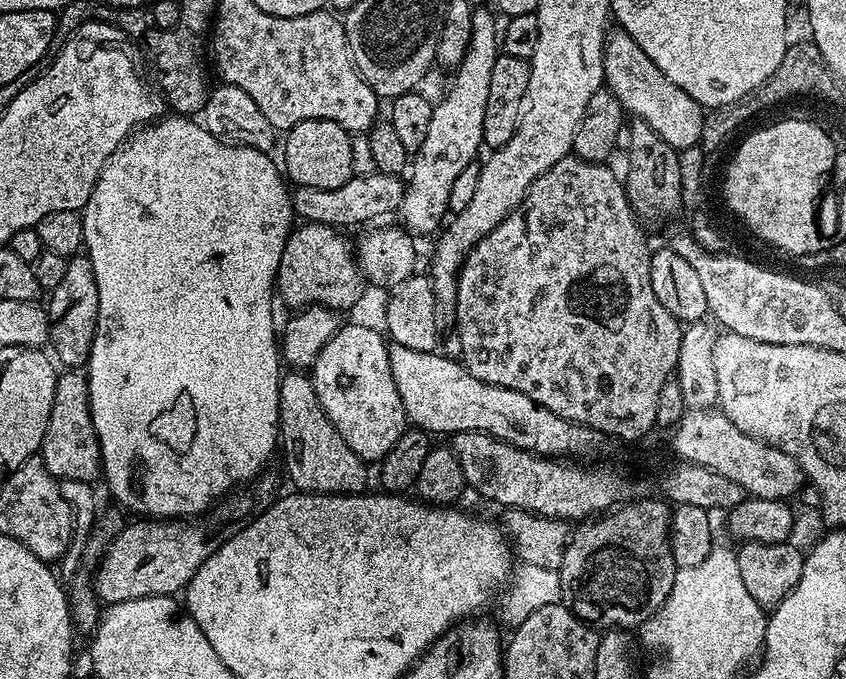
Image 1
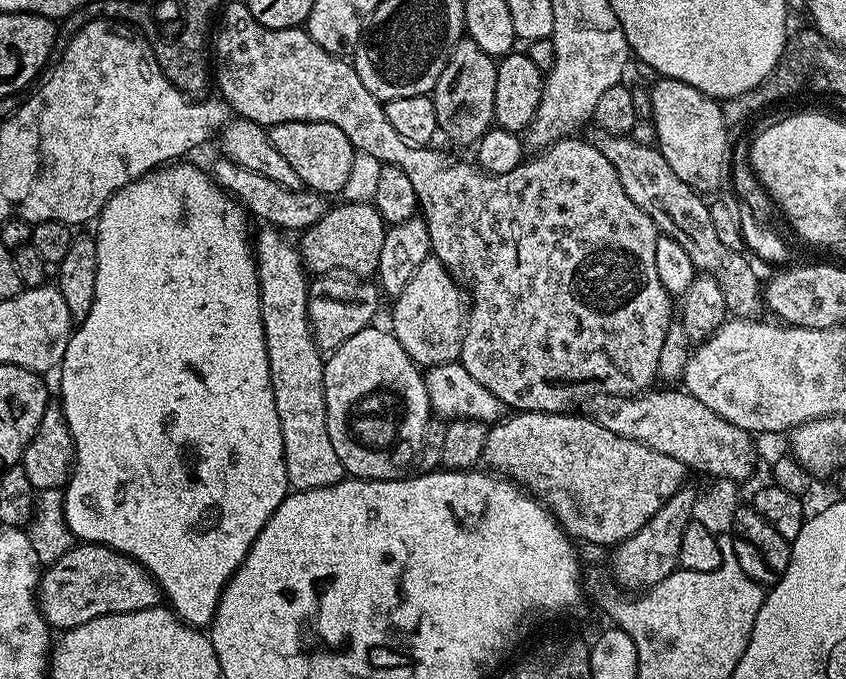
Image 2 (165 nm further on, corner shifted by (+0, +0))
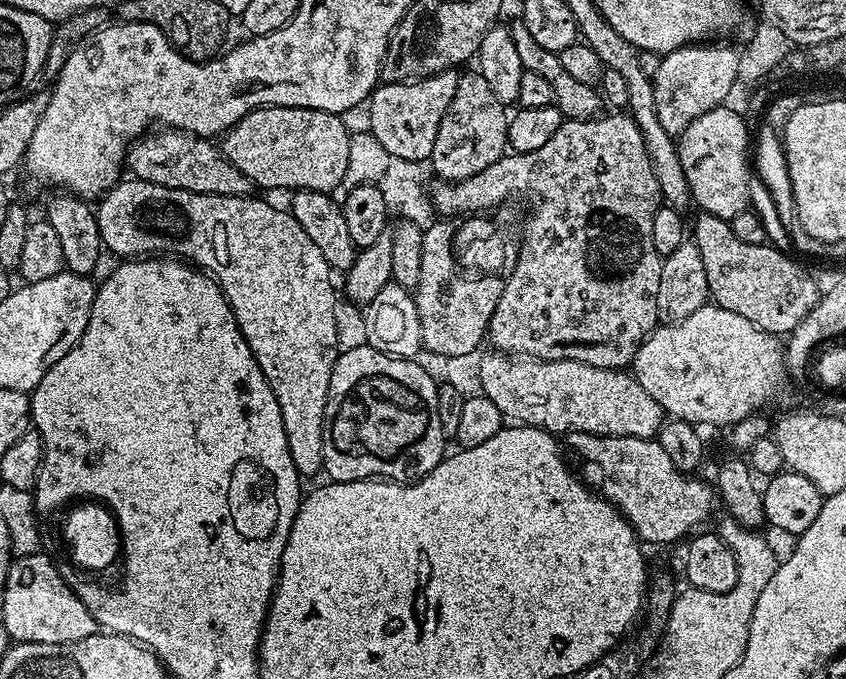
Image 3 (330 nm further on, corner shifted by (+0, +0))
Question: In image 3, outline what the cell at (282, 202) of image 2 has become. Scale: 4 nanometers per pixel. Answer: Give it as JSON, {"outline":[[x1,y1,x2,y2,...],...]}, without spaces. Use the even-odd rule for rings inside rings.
{"outline":[[160,130,157,136,147,135,130,156,130,172,137,180,158,186,177,188,211,196,248,196,254,185,248,176,228,161,211,139,193,136,187,132]]}

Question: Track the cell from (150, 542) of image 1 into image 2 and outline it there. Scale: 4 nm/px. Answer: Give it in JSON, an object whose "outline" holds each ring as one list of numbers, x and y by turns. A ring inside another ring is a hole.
{"outline":[[77,543,43,569,38,580,38,607,53,629,77,628,111,612,133,612,155,607,160,592,135,561,98,544]]}

